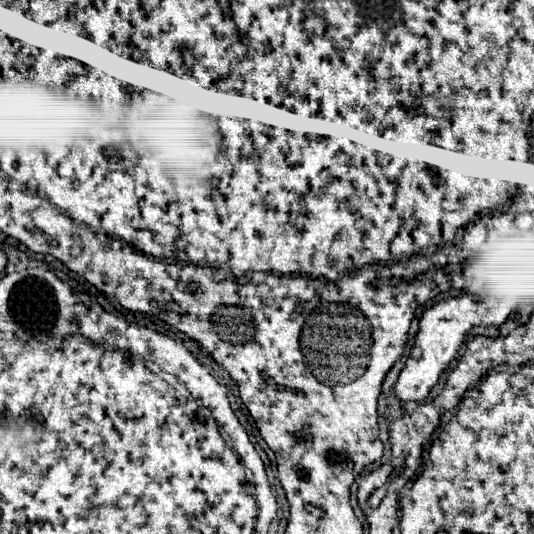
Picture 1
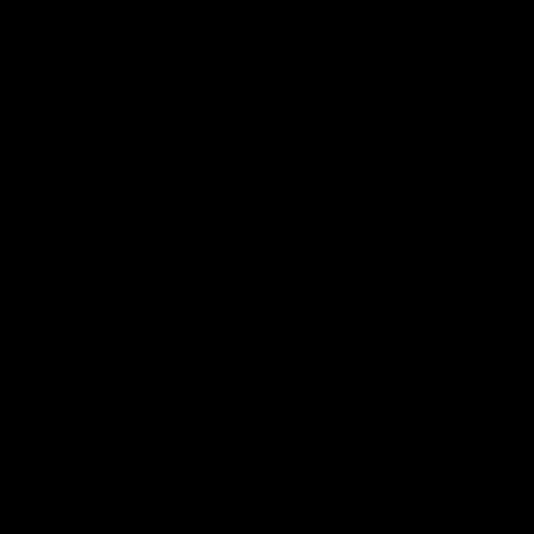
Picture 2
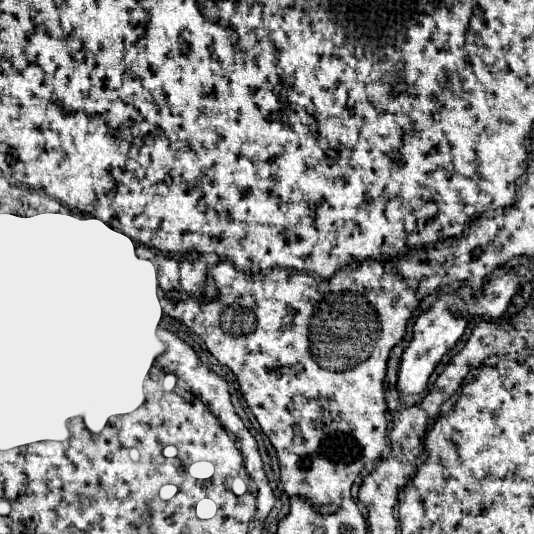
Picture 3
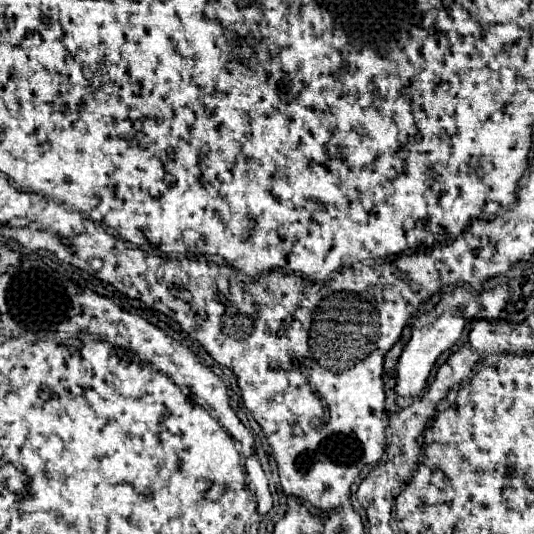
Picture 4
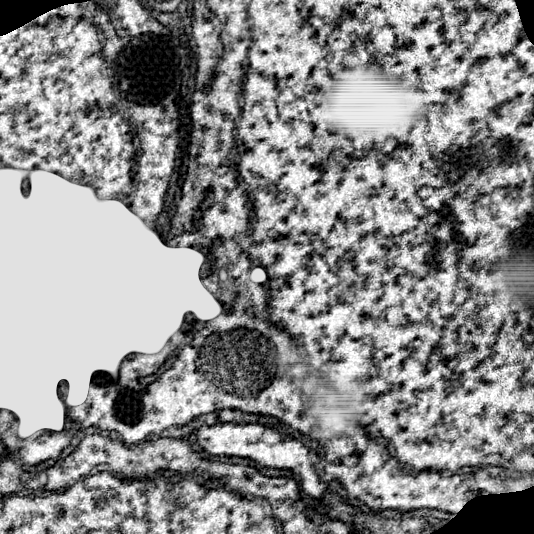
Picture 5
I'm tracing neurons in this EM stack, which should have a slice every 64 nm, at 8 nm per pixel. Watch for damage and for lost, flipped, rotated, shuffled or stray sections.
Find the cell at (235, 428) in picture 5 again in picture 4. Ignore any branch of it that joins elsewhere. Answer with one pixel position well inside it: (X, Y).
(435, 332)

